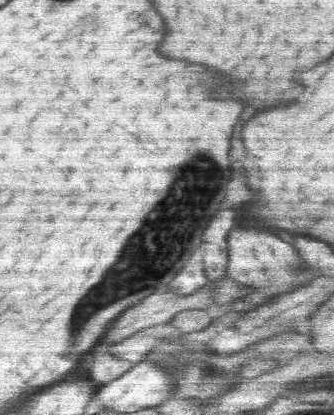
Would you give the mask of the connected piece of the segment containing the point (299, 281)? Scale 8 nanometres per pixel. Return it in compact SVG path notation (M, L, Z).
M235 226L232 234L228 236L228 266L226 274L234 282L242 286L250 286L250 293L230 301L231 312L250 312L256 310L258 306L268 303L273 297L281 294L294 292L296 288L301 288L311 279L314 279L318 272L307 261L300 258L297 250L294 250L288 242L274 234L266 234L258 228L246 228L246 226Z

